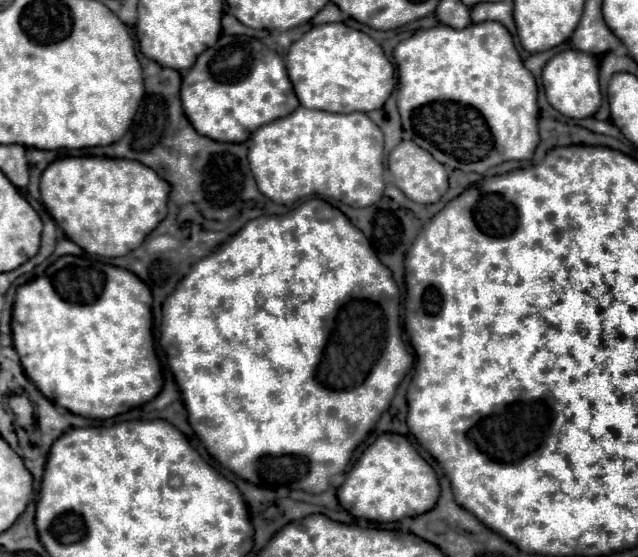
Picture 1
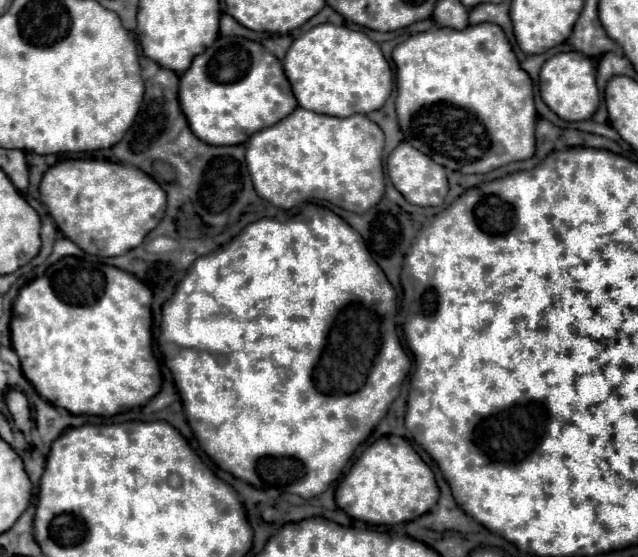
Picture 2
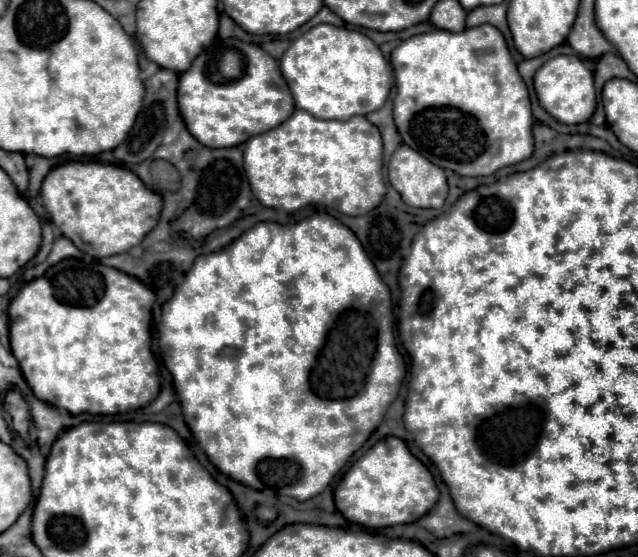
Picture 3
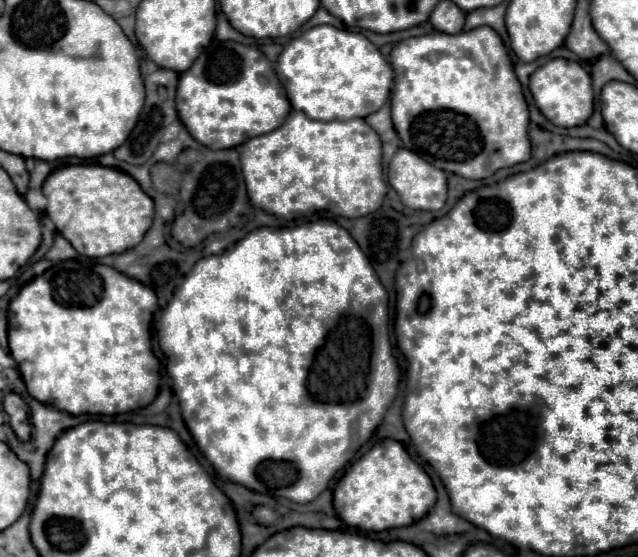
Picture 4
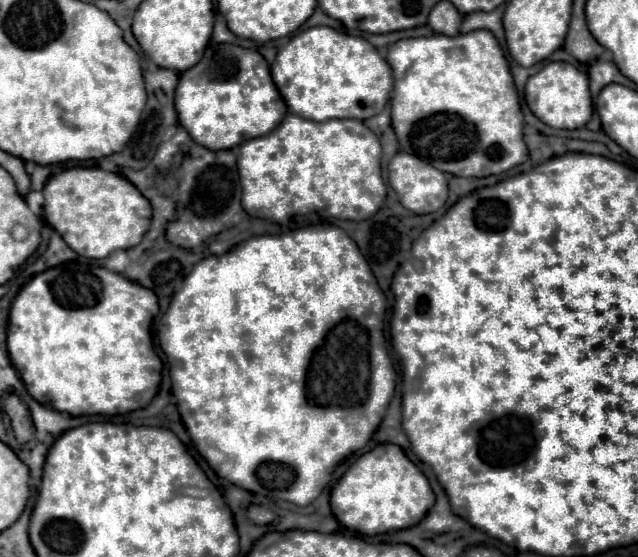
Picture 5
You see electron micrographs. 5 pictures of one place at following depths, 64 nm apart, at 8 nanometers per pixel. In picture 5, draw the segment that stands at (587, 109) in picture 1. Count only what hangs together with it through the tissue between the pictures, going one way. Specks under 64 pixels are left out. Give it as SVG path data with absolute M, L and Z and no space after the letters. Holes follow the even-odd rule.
M548 62L540 72L526 82L528 108L552 128L582 128L592 116L592 96L588 88L588 76L568 62Z

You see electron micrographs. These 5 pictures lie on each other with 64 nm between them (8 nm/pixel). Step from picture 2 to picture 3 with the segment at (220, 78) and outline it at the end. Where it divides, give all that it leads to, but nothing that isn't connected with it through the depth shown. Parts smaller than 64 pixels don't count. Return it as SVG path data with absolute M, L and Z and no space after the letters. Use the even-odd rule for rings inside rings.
M236 38L216 40L208 50L204 50L188 68L188 72L180 74L178 86L178 106L180 114L190 130L190 134L200 140L208 148L224 148L224 146L238 146L248 138L282 124L294 112L294 98L288 90L284 76L276 60L264 52L256 44L248 44Z

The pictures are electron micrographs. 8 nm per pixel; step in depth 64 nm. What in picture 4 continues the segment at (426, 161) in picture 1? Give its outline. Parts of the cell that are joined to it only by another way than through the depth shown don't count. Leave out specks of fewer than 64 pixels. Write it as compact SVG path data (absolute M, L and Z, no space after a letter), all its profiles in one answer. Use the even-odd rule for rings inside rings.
M400 148L388 166L388 182L398 192L404 206L414 210L440 210L447 199L446 174L432 164L428 164L424 158L420 158L416 152L408 148Z

